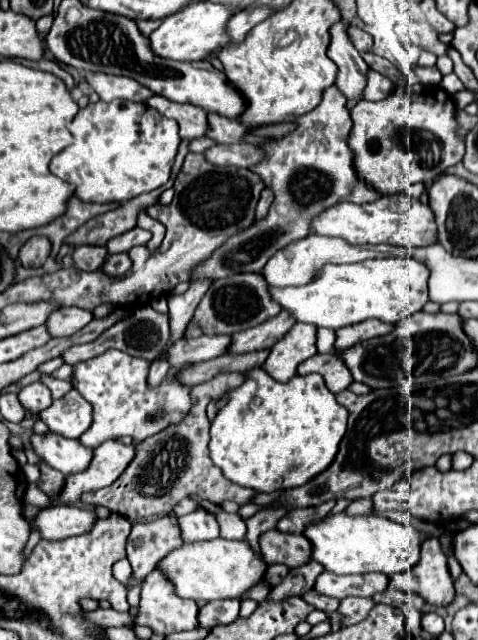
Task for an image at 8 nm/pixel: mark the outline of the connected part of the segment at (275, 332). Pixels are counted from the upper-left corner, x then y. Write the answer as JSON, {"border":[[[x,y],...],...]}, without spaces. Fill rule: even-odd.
{"border":[[[280,312],[280,318],[270,318],[264,326],[254,326],[254,330],[242,330],[232,334],[232,342],[228,346],[228,354],[246,354],[272,348],[294,324],[296,320],[290,314]]]}

